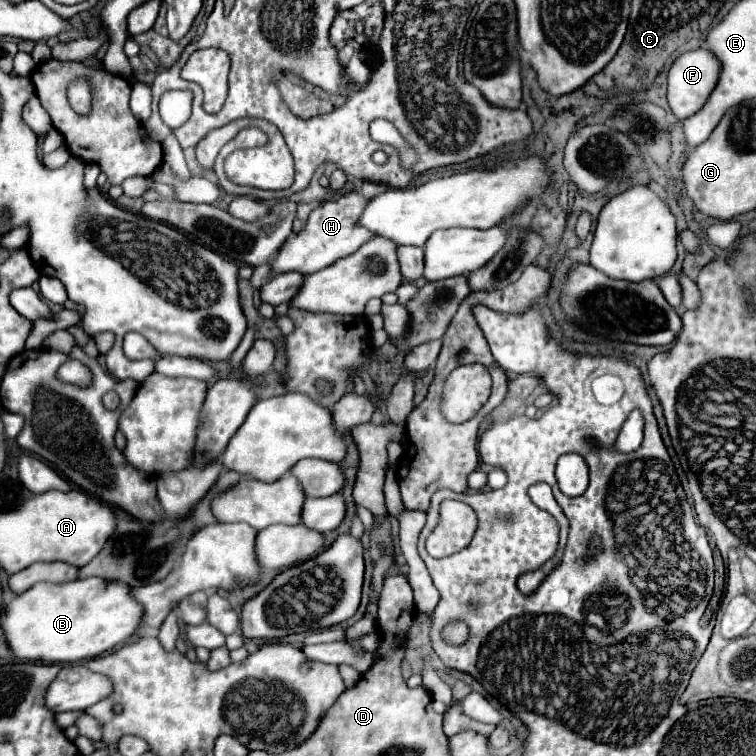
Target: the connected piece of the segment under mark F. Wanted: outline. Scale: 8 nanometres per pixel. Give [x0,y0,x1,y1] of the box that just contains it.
[668,49,720,121]

